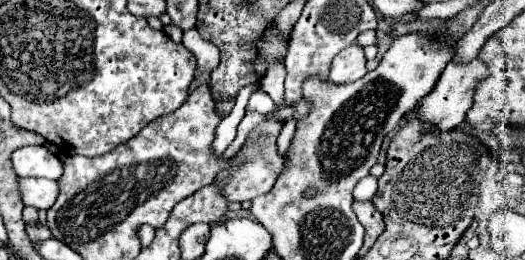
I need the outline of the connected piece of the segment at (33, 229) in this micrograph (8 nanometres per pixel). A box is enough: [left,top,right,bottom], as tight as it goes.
[26,226,52,242]

